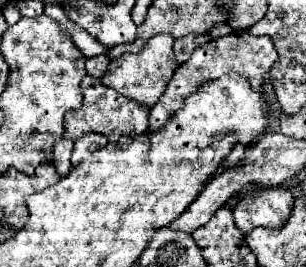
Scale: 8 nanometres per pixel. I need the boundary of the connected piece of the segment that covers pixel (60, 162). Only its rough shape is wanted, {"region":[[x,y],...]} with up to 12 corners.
{"region":[[59,139],[53,149],[53,163],[61,177],[73,169],[69,155],[73,143]]}

